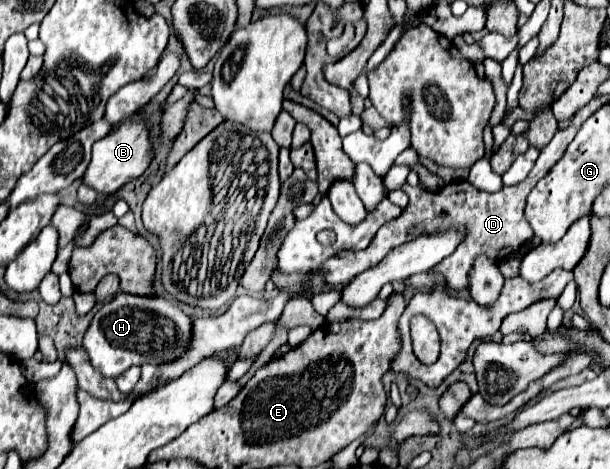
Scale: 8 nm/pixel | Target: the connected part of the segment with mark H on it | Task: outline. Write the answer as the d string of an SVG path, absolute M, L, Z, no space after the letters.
M119 292L95 312L85 332L83 346L87 346L85 350L97 372L107 378L117 378L131 366L141 366L145 362L163 364L181 356L189 342L189 328L191 318L165 298L143 298Z

